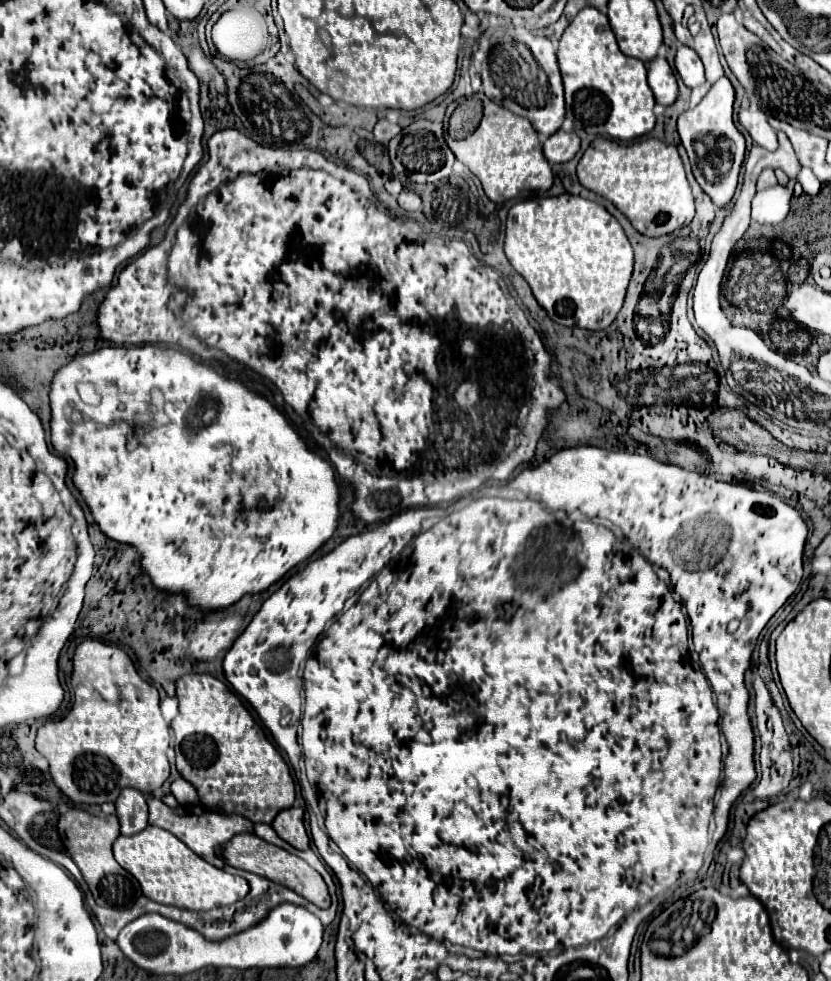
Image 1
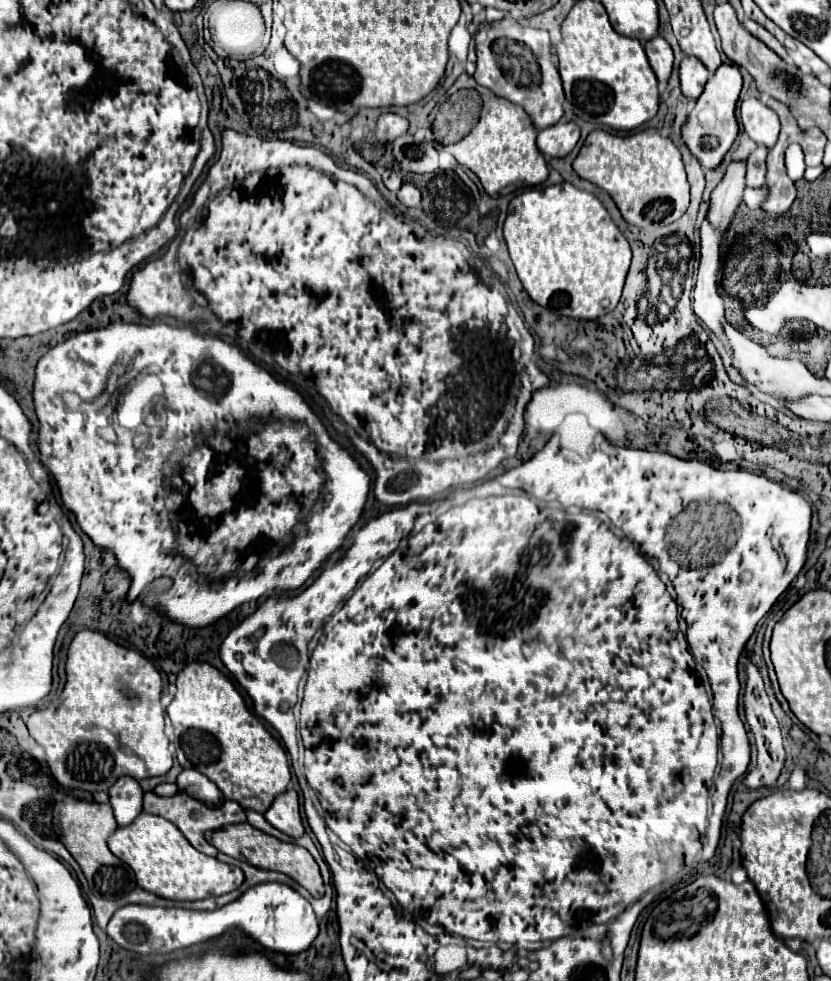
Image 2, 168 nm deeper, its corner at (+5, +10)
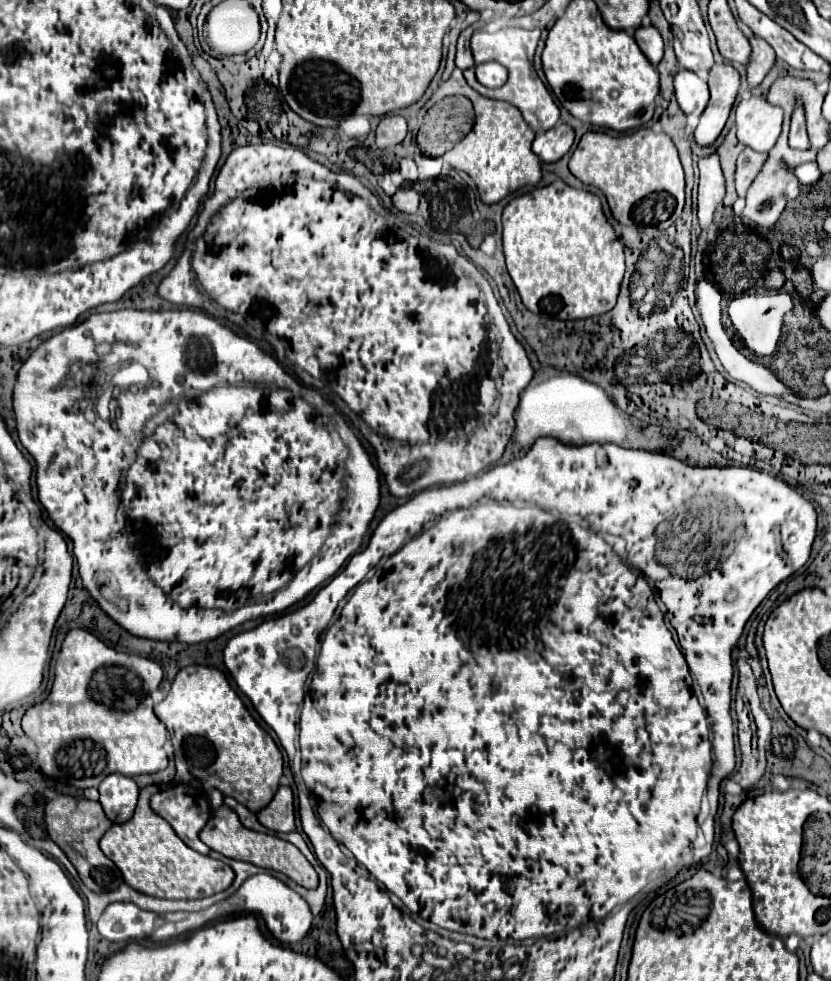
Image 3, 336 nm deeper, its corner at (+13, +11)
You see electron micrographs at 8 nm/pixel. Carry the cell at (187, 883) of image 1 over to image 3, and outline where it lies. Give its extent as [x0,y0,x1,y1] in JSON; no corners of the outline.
[100,785,234,900]

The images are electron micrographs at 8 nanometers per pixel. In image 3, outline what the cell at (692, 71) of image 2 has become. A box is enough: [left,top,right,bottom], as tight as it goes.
[674,70,708,114]

